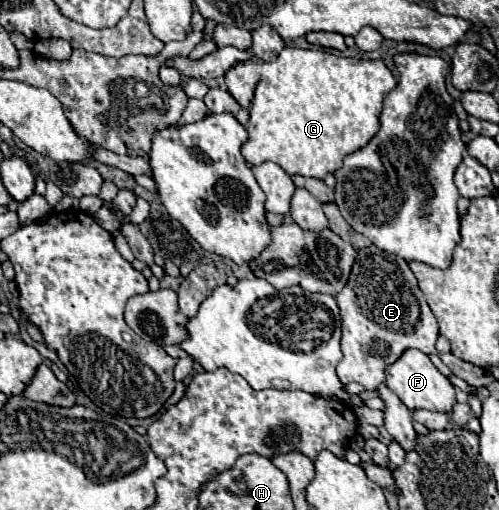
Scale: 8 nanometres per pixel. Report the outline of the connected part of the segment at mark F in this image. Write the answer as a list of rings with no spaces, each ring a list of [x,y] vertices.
[[[406,350],[392,366],[386,368],[386,386],[402,400],[402,404],[410,410],[434,410],[434,412],[452,412],[456,398],[454,386],[446,376],[438,372],[438,368],[430,362],[426,354],[420,350]]]

